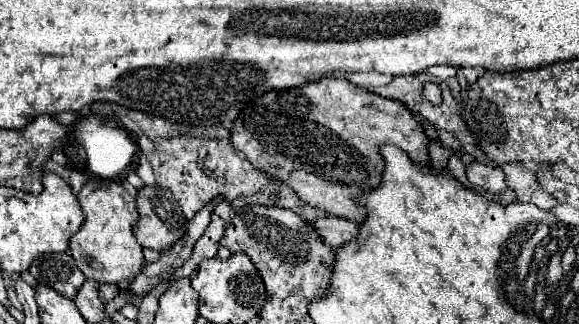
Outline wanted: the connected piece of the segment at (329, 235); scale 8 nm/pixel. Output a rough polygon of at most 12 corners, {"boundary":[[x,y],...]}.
{"boundary":[[328,216],[315,220],[318,234],[332,248],[358,238],[352,220]]}

